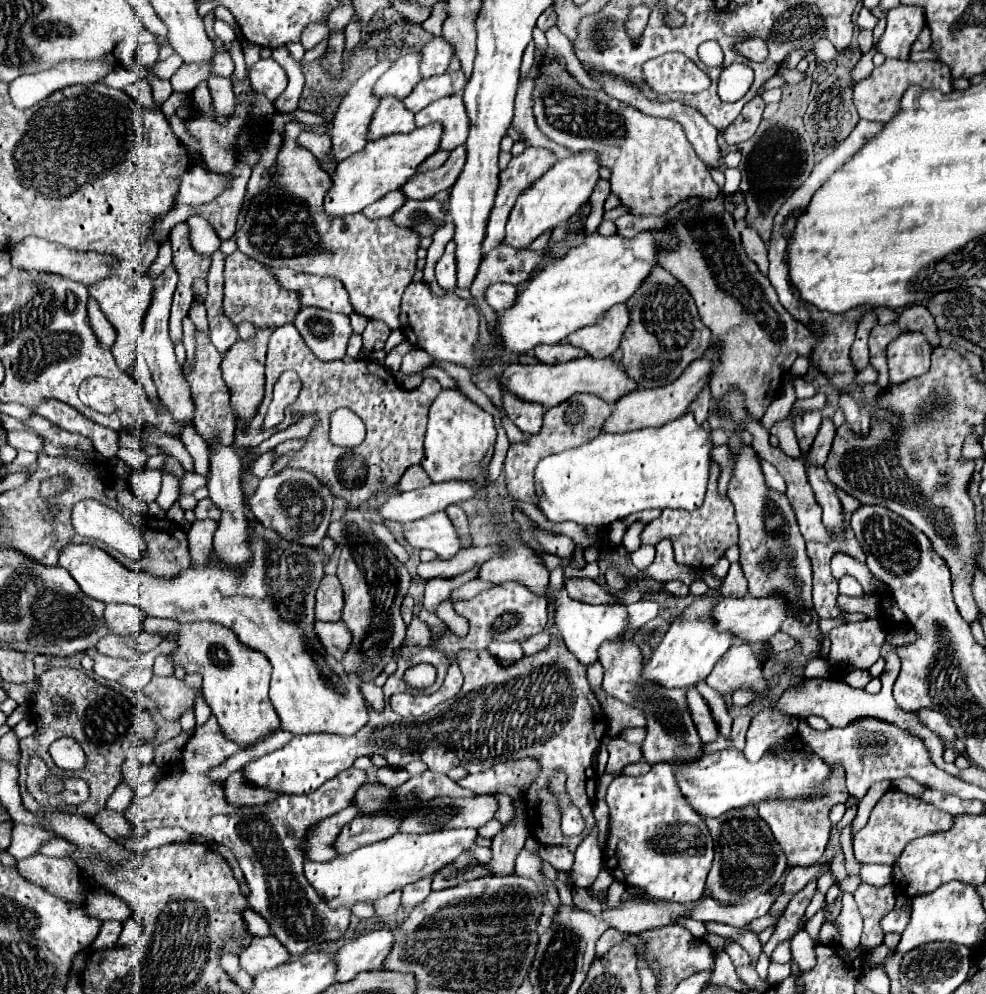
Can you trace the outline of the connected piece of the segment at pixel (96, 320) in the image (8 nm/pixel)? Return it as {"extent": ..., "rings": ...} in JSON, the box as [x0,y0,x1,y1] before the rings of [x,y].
{"extent":[88,300,116,348],"rings":[[[88,300],[88,316],[90,316],[90,326],[96,332],[96,338],[100,340],[100,346],[104,348],[112,348],[112,342],[116,340],[116,332],[112,328],[112,324],[106,320],[106,316],[102,314],[102,310],[98,308],[96,300]]]}

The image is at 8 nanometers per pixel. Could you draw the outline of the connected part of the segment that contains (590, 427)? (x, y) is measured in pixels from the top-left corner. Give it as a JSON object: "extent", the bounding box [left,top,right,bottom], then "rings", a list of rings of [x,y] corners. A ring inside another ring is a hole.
{"extent":[504,394,612,504],"rings":[[[578,394],[574,398],[568,398],[566,402],[546,410],[544,414],[544,428],[536,436],[528,436],[524,442],[510,444],[506,460],[504,460],[504,482],[510,498],[536,504],[536,488],[532,484],[532,472],[536,464],[550,454],[558,454],[570,448],[578,448],[580,444],[586,444],[588,440],[594,440],[604,426],[604,420],[612,414],[610,404],[600,400],[592,394]]]}

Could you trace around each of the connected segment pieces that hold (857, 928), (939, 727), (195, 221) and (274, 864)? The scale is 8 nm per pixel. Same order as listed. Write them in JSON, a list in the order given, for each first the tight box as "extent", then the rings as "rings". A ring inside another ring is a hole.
[{"extent":[836,894,862,952],"rings":[[[850,894],[842,896],[842,912],[836,918],[836,922],[840,924],[840,946],[846,952],[852,952],[860,946],[860,934],[862,934],[862,918],[856,910],[856,902]]]},{"extent":[916,710,956,742],"rings":[[[918,710],[916,712],[918,714],[918,718],[920,718],[920,722],[924,724],[924,726],[928,726],[932,732],[936,732],[936,734],[940,734],[940,736],[944,736],[944,738],[950,738],[950,742],[956,738],[956,734],[954,734],[954,730],[950,728],[950,724],[946,722],[946,718],[944,716],[940,716],[940,712],[932,712],[932,710]]]},{"extent":[186,215,221,256],"rings":[[[192,215],[186,221],[190,226],[190,242],[198,254],[212,256],[212,252],[219,249],[221,240],[215,230],[210,228],[209,222],[200,215]]]},{"extent":[90,716,368,956],"rings":[[[210,716],[204,726],[196,728],[194,736],[188,742],[182,748],[180,762],[176,762],[174,766],[176,780],[168,776],[170,764],[166,764],[164,776],[158,778],[154,792],[146,798],[132,798],[130,806],[124,810],[124,816],[134,826],[114,810],[100,810],[96,816],[90,816],[90,820],[94,820],[94,824],[98,824],[98,828],[114,840],[136,834],[136,826],[146,830],[180,826],[190,836],[204,836],[206,840],[226,846],[240,862],[240,868],[250,886],[248,906],[260,912],[270,922],[272,936],[276,936],[292,956],[302,954],[314,944],[338,940],[350,924],[350,910],[328,908],[328,904],[320,900],[318,892],[314,892],[314,888],[306,882],[304,864],[308,856],[300,848],[300,844],[308,838],[314,824],[334,816],[352,802],[352,792],[356,792],[360,784],[366,784],[368,774],[364,770],[348,768],[308,796],[282,794],[274,800],[274,808],[272,804],[238,808],[226,800],[224,784],[212,784],[212,780],[208,780],[208,772],[216,768],[216,764],[228,760],[228,756],[232,756],[234,752],[244,750],[246,746],[228,740],[224,732],[220,732],[220,724],[214,720],[214,716]]]}]

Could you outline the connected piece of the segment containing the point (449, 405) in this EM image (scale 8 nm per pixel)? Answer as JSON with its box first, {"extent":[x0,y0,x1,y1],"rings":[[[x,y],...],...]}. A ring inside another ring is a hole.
{"extent":[420,388,496,482],"rings":[[[448,388],[442,390],[438,398],[432,402],[428,414],[426,440],[424,440],[426,452],[420,464],[424,466],[432,482],[446,482],[450,478],[470,480],[478,476],[480,468],[486,462],[490,462],[494,452],[494,442],[496,442],[494,418],[460,390]]]}

